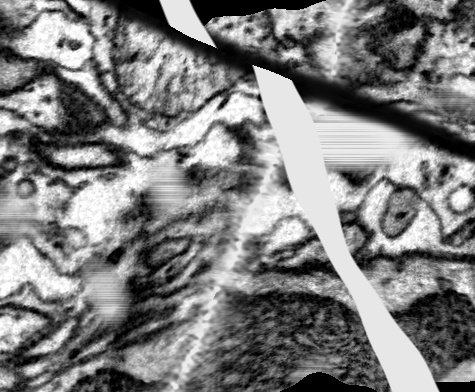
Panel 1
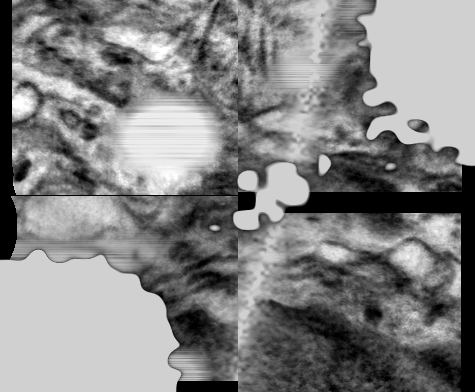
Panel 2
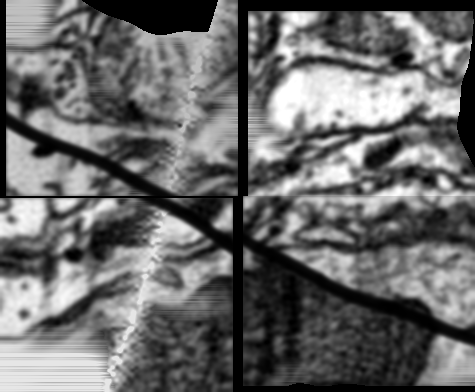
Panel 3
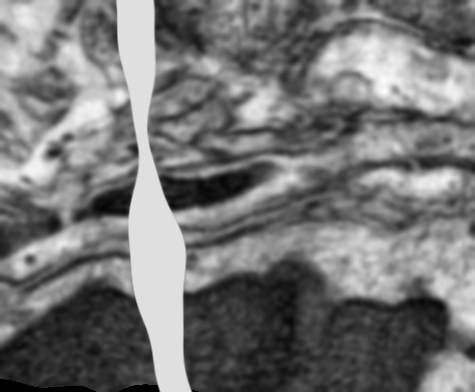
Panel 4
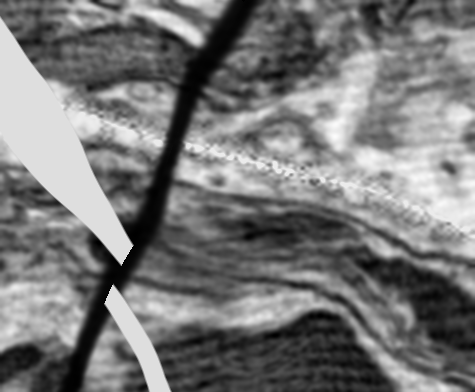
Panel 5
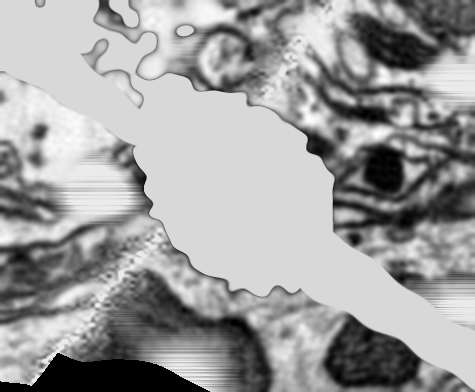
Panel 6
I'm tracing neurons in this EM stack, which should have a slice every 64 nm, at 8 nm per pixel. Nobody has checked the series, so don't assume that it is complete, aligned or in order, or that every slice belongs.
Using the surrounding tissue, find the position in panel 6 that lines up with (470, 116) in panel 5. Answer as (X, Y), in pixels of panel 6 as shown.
(7, 85)

